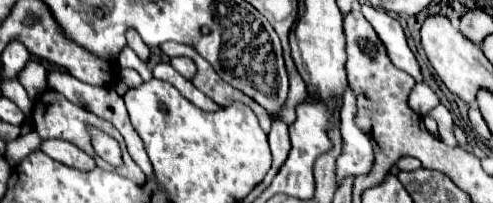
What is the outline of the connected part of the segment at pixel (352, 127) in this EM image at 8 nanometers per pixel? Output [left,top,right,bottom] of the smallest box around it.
[336,86,374,182]

